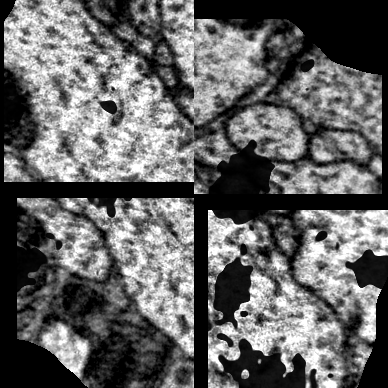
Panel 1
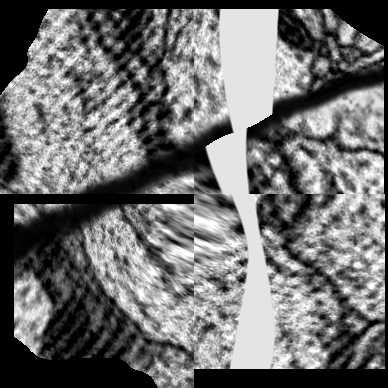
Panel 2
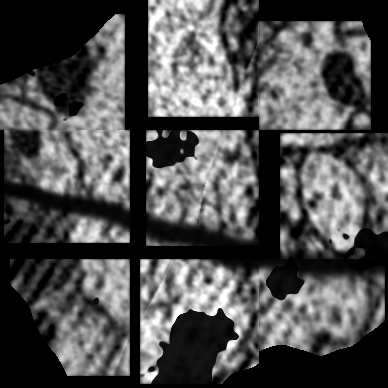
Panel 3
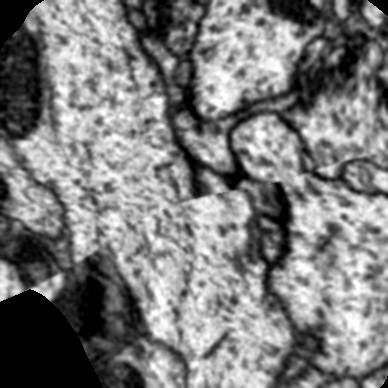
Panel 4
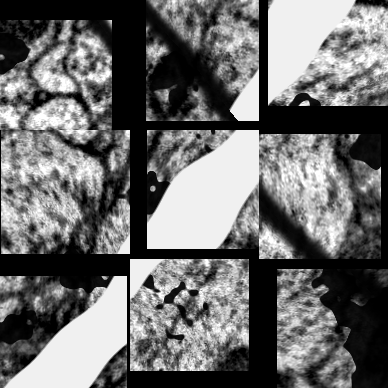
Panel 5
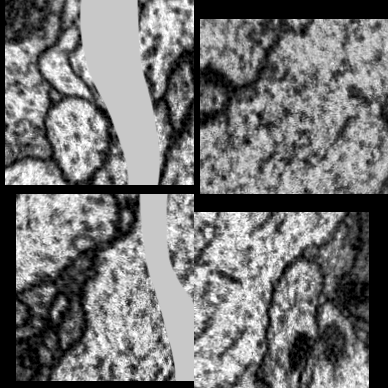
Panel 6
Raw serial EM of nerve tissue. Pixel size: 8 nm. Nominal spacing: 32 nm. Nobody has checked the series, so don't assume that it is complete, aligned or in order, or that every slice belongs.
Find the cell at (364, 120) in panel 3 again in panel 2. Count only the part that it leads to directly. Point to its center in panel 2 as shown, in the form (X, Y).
(321, 66)

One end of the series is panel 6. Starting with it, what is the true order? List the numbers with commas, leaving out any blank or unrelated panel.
6, 5, 3, 2, 1, 4

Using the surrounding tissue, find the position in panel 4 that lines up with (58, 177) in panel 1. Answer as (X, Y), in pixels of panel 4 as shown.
(43, 170)

